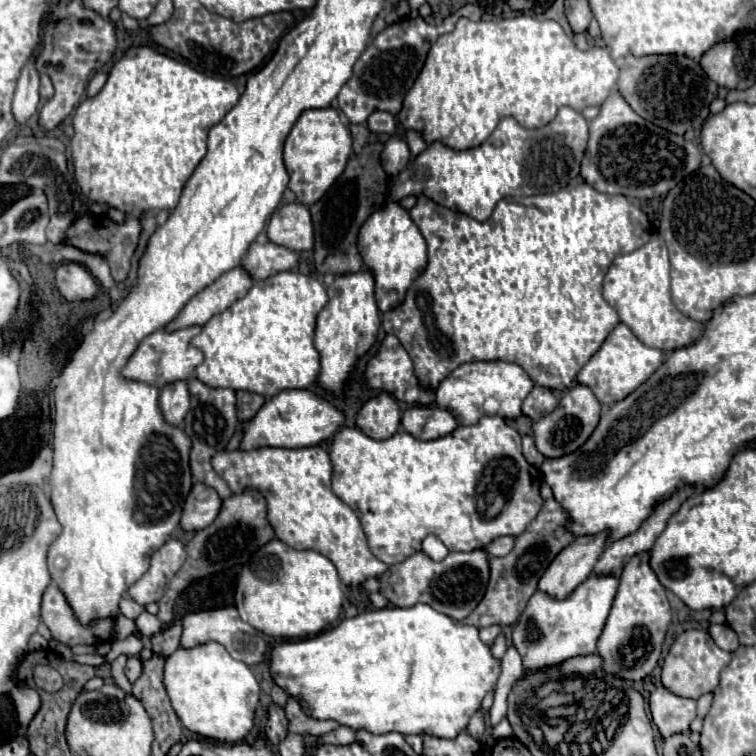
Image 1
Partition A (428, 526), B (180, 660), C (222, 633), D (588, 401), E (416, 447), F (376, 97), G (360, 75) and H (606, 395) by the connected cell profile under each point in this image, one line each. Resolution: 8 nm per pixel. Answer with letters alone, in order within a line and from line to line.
A E
B
C
D
F G
H

